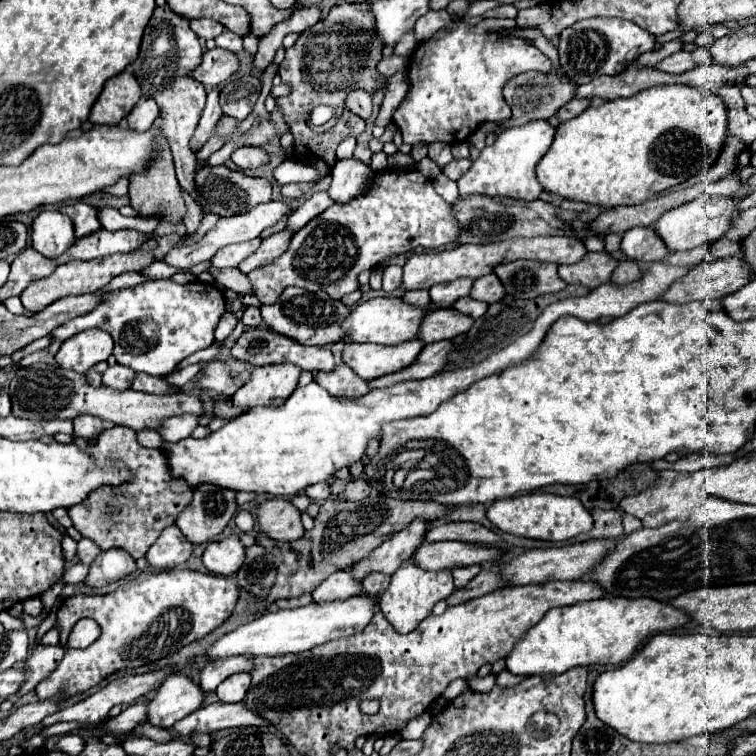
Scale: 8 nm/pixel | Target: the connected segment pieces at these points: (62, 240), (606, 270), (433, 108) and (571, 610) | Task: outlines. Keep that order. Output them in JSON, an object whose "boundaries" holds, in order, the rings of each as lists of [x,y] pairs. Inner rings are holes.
{"boundaries":[[[[41,211],[31,225],[31,245],[43,257],[63,255],[75,239],[71,219],[59,211]]],[[[587,253],[575,265],[559,265],[559,277],[569,285],[583,285],[595,289],[597,285],[609,281],[617,261],[609,253]]],[[[457,19],[451,23],[451,29],[443,37],[431,37],[427,43],[421,43],[417,51],[409,59],[409,93],[399,105],[399,109],[393,113],[393,121],[397,123],[403,143],[461,143],[467,139],[479,123],[485,121],[505,121],[511,117],[511,107],[503,99],[503,87],[507,79],[513,79],[519,73],[525,71],[551,71],[551,61],[545,57],[535,45],[531,45],[525,39],[517,37],[501,37],[499,33],[475,33],[475,27],[467,23],[465,19]]],[[[603,597],[569,607],[549,609],[545,617],[525,631],[515,649],[505,657],[507,671],[513,675],[553,677],[573,667],[619,665],[633,657],[637,647],[659,631],[685,625],[689,619],[683,611],[655,599]]]]}

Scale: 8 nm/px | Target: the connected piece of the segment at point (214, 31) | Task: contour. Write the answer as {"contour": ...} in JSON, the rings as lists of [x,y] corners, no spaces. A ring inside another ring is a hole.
{"contour":[[[193,19],[191,29],[201,39],[215,39],[225,27],[221,23],[217,23],[217,21],[213,21],[213,19]]]}

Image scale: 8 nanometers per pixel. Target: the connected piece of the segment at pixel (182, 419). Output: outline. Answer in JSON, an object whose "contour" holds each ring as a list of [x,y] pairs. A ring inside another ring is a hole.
{"contour":[[[191,413],[177,415],[177,417],[169,417],[159,427],[159,435],[165,441],[169,441],[169,443],[177,443],[177,441],[189,437],[197,425],[199,425],[199,417],[195,417]]]}

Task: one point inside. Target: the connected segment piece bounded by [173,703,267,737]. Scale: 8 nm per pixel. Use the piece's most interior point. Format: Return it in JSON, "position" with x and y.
{"position":[216,716]}

